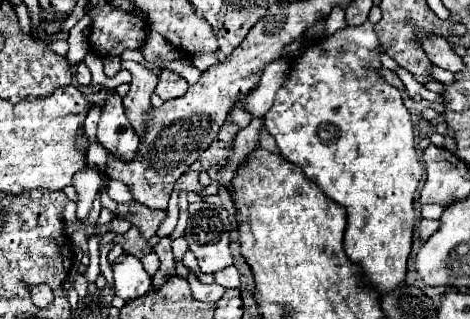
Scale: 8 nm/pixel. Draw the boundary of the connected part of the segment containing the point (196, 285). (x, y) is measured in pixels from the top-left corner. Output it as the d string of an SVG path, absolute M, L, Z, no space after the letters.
M193 272L189 274L187 282L189 282L189 286L191 286L191 294L193 294L195 300L217 302L217 300L223 296L223 292L225 292L225 288L219 286L219 284L201 284L201 282L195 278Z

